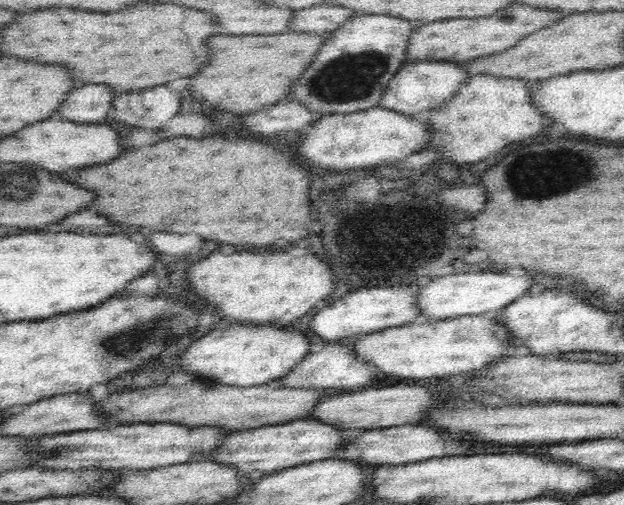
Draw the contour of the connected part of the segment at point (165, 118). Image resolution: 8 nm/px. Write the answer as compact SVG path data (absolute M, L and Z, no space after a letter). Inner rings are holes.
M165 85L145 89L139 93L117 95L111 103L111 115L143 129L163 129L173 117L180 114L183 95L171 91Z

